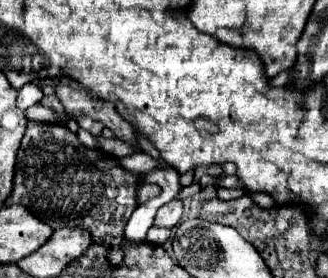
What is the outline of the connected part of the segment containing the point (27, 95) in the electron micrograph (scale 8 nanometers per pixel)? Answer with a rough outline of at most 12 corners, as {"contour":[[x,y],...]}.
{"contour":[[35,83],[19,89],[17,107],[21,111],[43,99]]}

